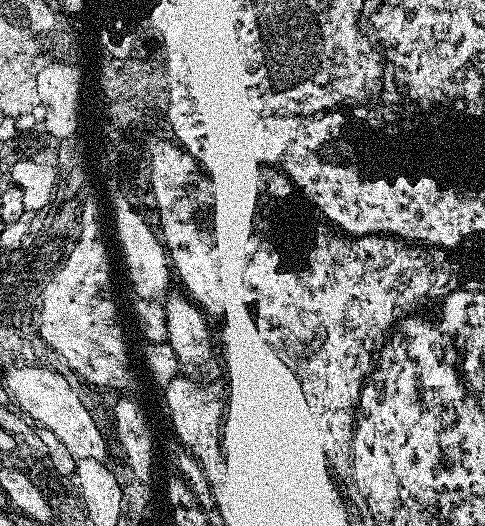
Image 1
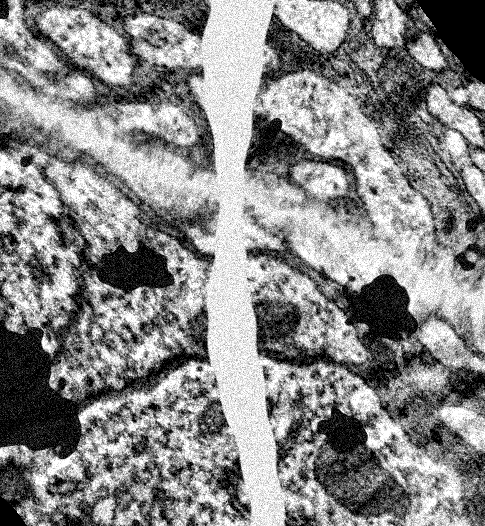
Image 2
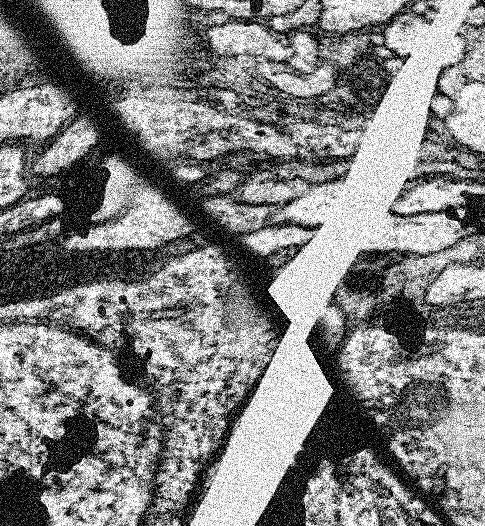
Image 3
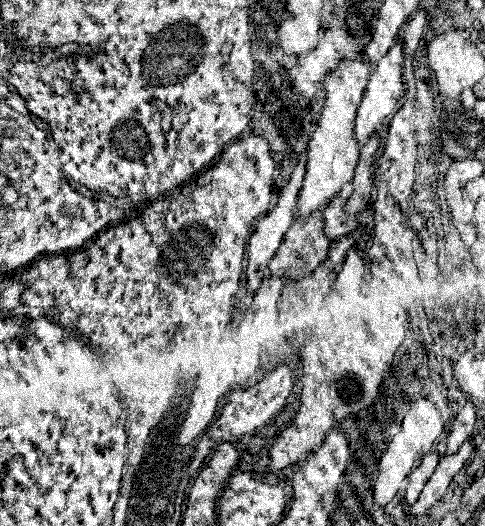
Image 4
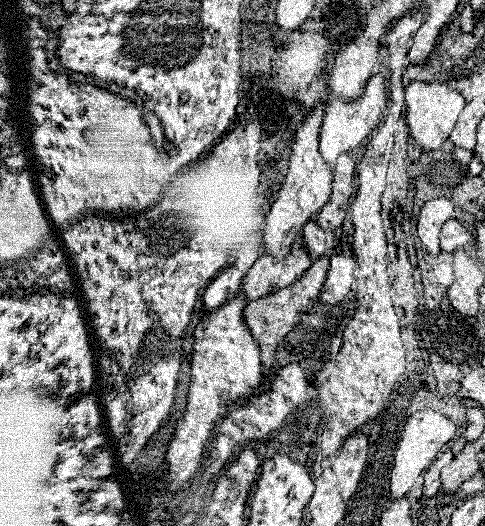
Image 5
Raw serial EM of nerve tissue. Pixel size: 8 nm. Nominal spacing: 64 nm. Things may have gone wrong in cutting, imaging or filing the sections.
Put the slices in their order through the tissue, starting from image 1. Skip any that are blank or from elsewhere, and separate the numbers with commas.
1, 2, 5, 4, 3

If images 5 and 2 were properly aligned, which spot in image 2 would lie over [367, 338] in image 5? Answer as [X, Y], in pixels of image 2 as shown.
[330, 135]

